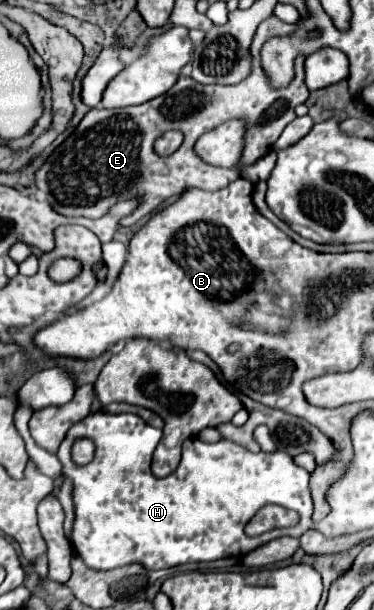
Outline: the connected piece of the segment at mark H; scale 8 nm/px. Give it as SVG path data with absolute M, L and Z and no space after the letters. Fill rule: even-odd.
M100 410L100 412L96 412L96 414L86 416L84 420L76 422L76 424L68 430L66 438L62 440L62 444L60 444L56 456L58 456L60 464L62 464L62 476L66 476L66 478L72 480L74 524L72 524L72 536L70 536L70 538L72 538L74 550L78 550L78 556L82 558L82 562L84 562L90 570L112 570L112 568L120 568L120 566L126 566L126 564L142 564L142 566L146 566L146 570L162 570L162 568L172 568L172 566L178 566L178 564L188 564L188 562L210 562L210 560L220 560L220 558L226 558L226 556L244 556L244 554L248 554L248 550L254 550L256 546L260 546L260 544L264 544L264 542L268 542L268 540L272 540L272 538L276 538L276 536L296 536L296 538L298 538L304 530L314 528L314 524L312 524L312 520L310 520L310 516L312 516L312 498L310 498L310 490L308 490L308 472L306 472L304 468L296 466L290 454L280 452L280 450L278 450L278 452L258 452L258 454L252 454L252 452L248 452L244 446L238 446L238 444L234 444L234 442L230 442L230 440L220 440L220 442L216 442L216 444L206 444L206 442L202 442L200 438L188 438L188 440L184 440L184 444L182 444L182 460L180 460L178 468L176 468L170 476L166 476L166 478L156 478L156 476L152 476L152 472L150 472L150 460L152 460L152 452L154 452L156 444L160 442L160 438L162 438L162 432L160 432L158 428L152 428L150 424L146 424L146 422L144 422L140 416L136 416L136 414L108 414L108 412L102 412L102 410ZM82 436L90 438L90 440L96 444L96 456L94 456L94 460L92 460L90 464L86 464L86 466L74 466L74 464L70 462L70 446L72 446L72 440L74 440L74 438L82 438ZM266 504L280 504L280 506L284 506L284 508L290 508L290 510L298 512L300 522L298 522L296 526L292 526L292 528L270 530L270 532L260 534L260 536L254 536L254 538L246 536L246 532L244 532L246 522L258 512L258 508L262 508L262 506L266 506Z

